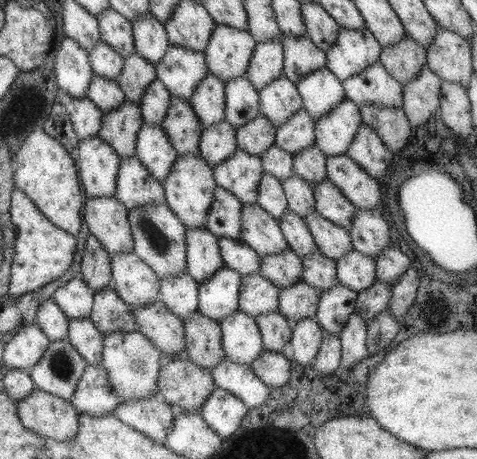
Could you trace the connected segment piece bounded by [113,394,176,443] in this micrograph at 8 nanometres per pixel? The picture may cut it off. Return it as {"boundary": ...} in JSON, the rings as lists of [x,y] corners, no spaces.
{"boundary":[[[158,394],[135,402],[122,402],[113,414],[124,424],[160,443],[167,442],[168,432],[176,419],[172,405],[161,400]]]}

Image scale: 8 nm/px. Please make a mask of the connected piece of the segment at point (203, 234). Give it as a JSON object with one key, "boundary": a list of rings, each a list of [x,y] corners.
{"boundary":[[[192,227],[186,231],[186,271],[198,284],[204,283],[225,265],[218,239],[208,229]]]}

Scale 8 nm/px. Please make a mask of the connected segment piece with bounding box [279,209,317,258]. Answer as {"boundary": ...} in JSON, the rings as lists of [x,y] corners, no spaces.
{"boundary":[[[288,209],[282,217],[280,228],[291,249],[294,249],[300,258],[316,251],[315,240],[308,228],[307,222],[298,214]]]}

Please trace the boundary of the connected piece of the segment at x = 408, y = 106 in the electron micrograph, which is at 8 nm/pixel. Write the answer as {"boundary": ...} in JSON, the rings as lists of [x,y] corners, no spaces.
{"boundary":[[[424,65],[404,85],[403,109],[412,128],[425,128],[432,114],[440,107],[442,81]]]}

